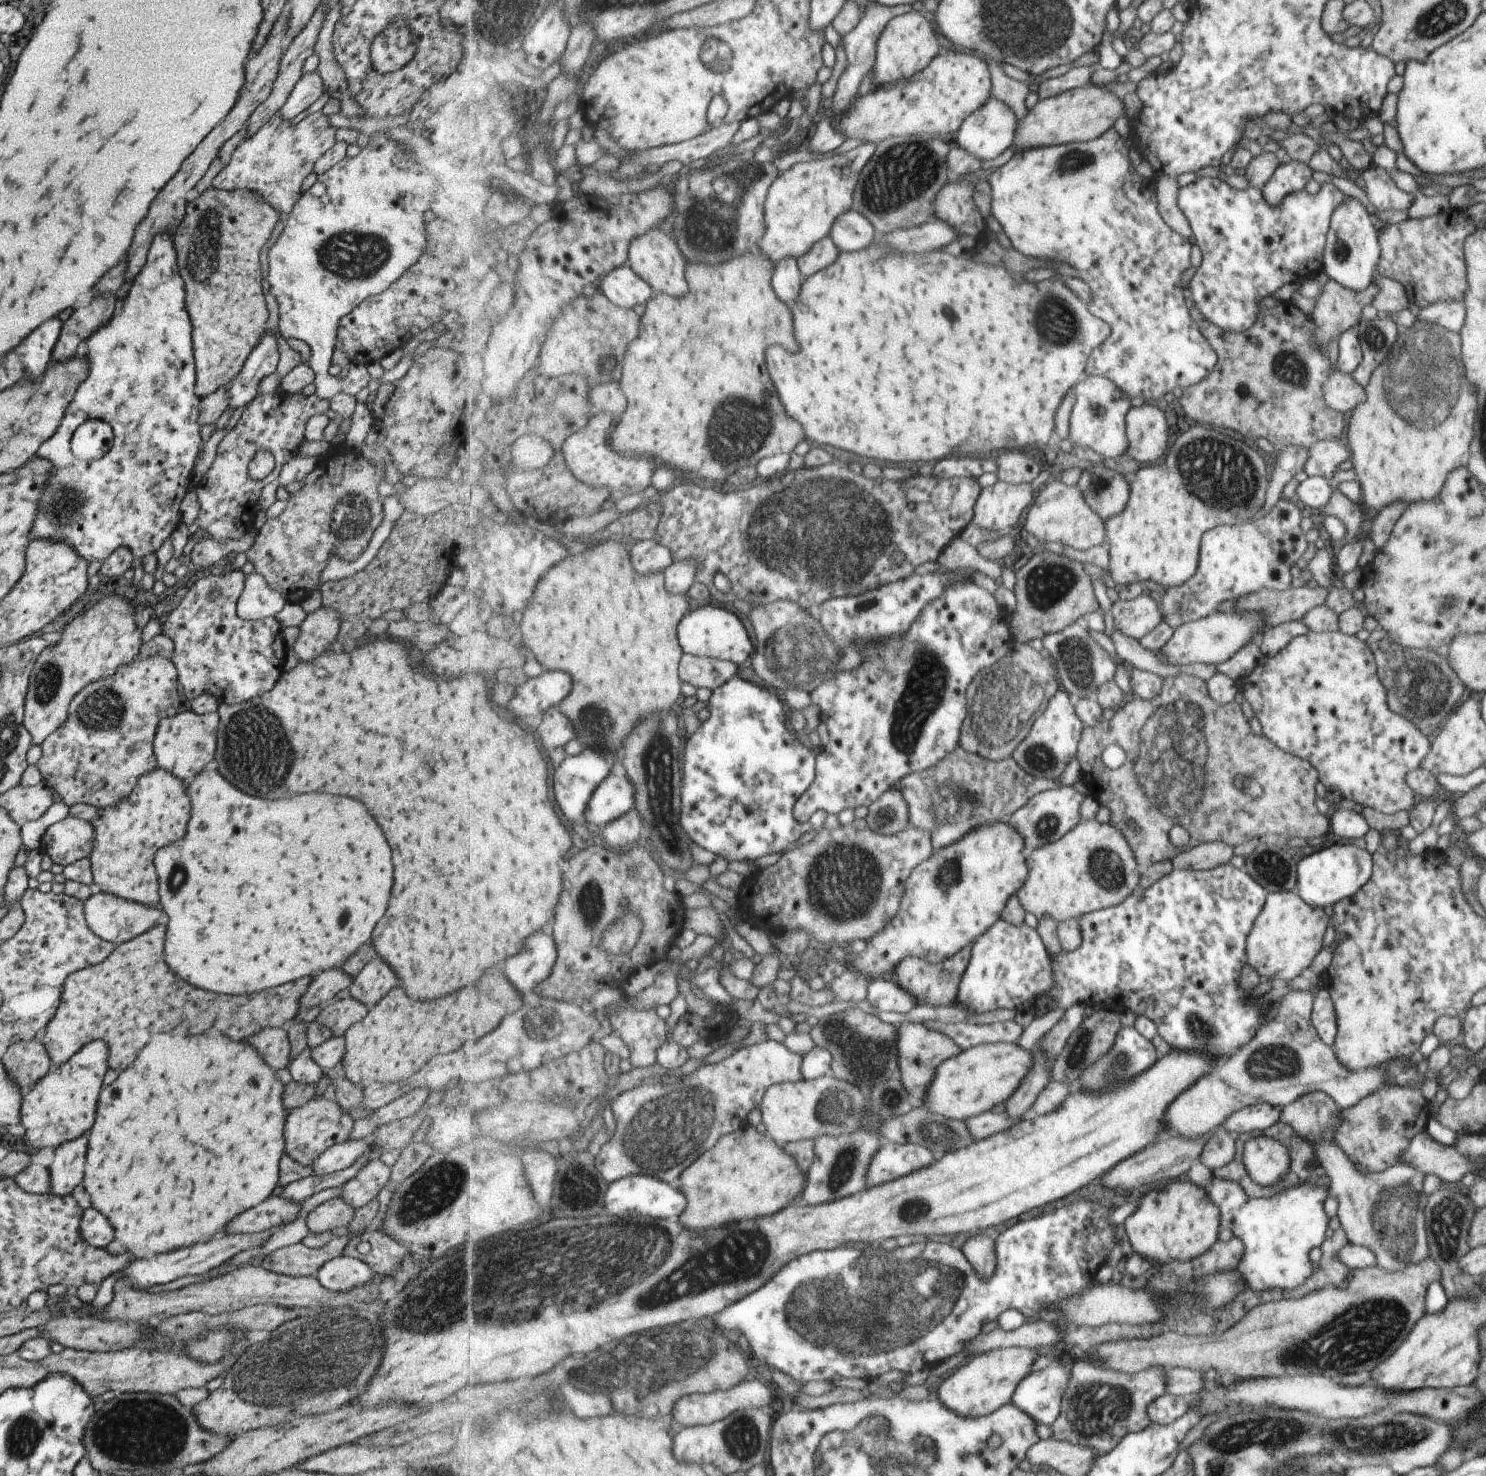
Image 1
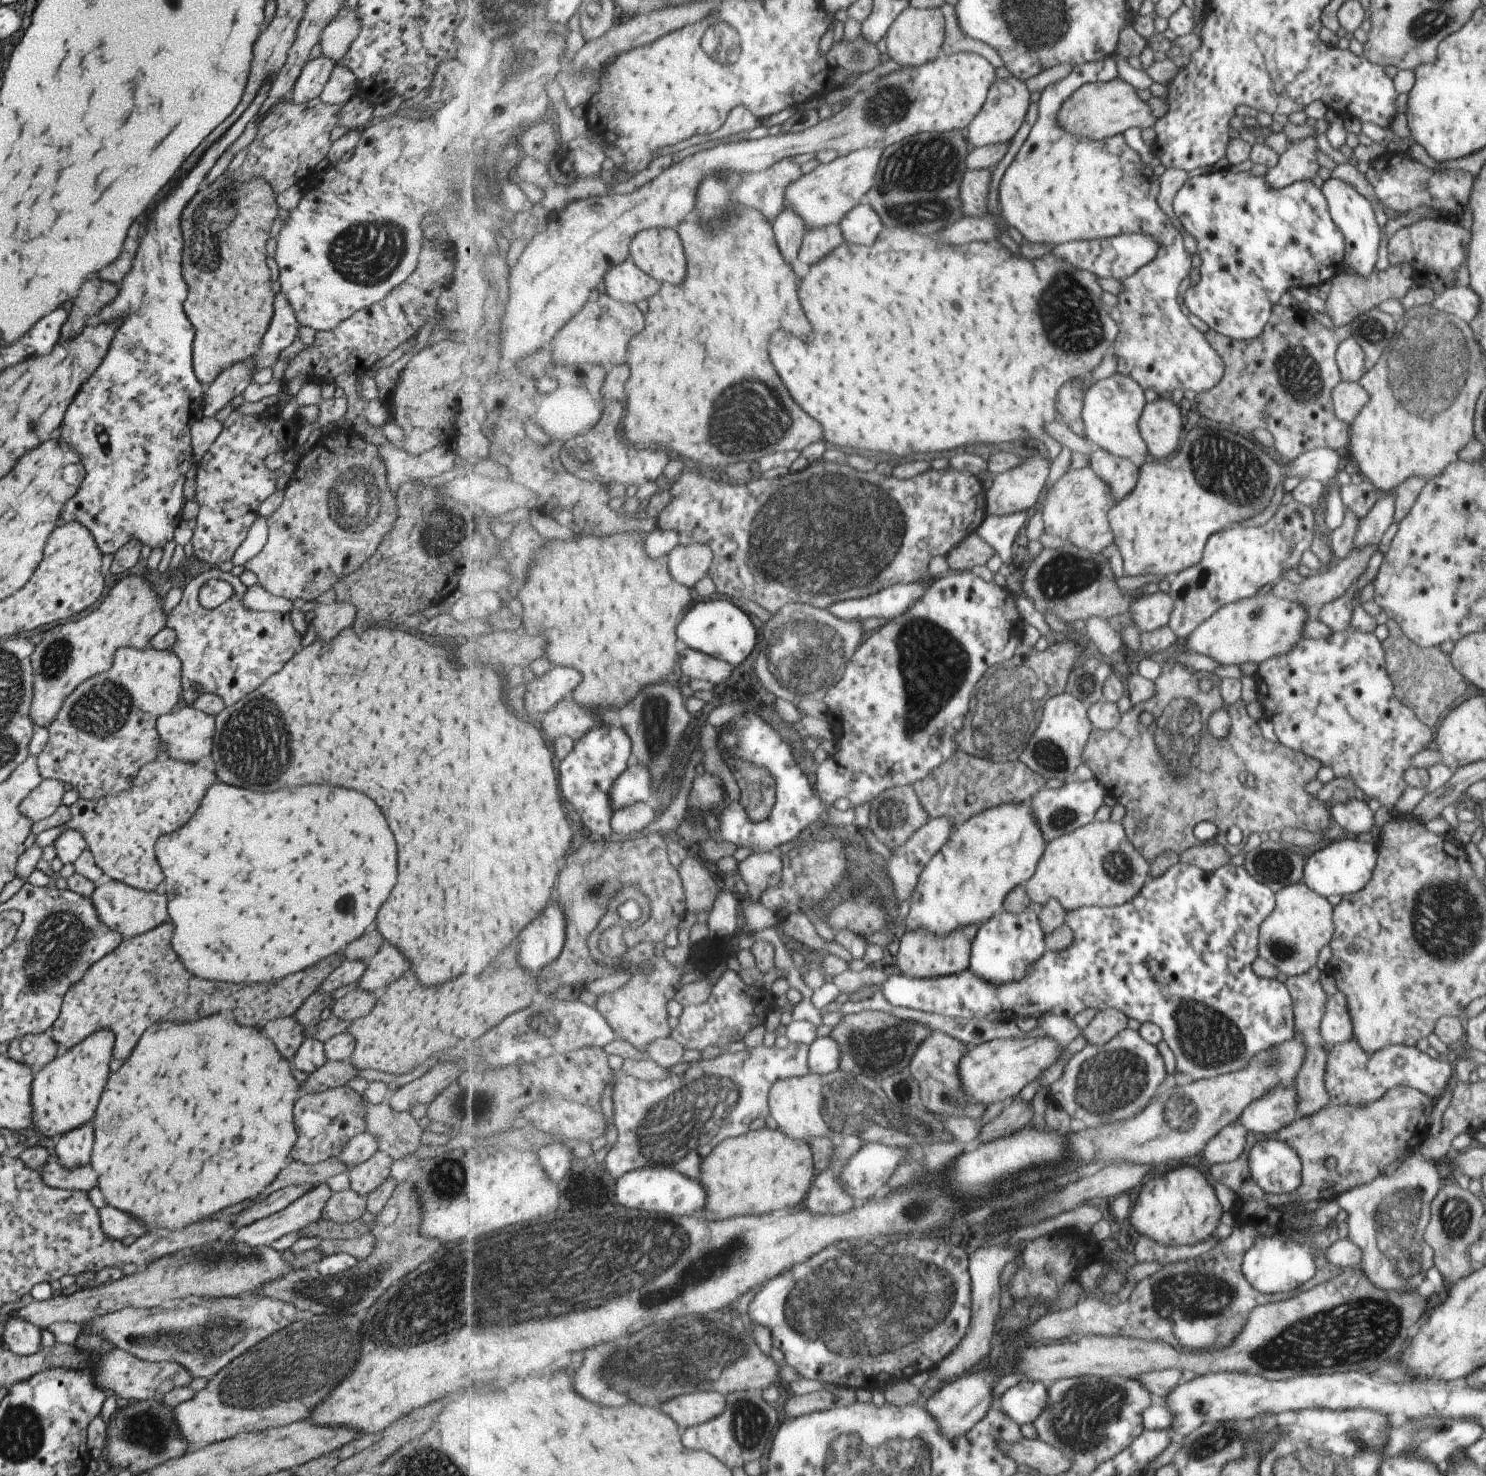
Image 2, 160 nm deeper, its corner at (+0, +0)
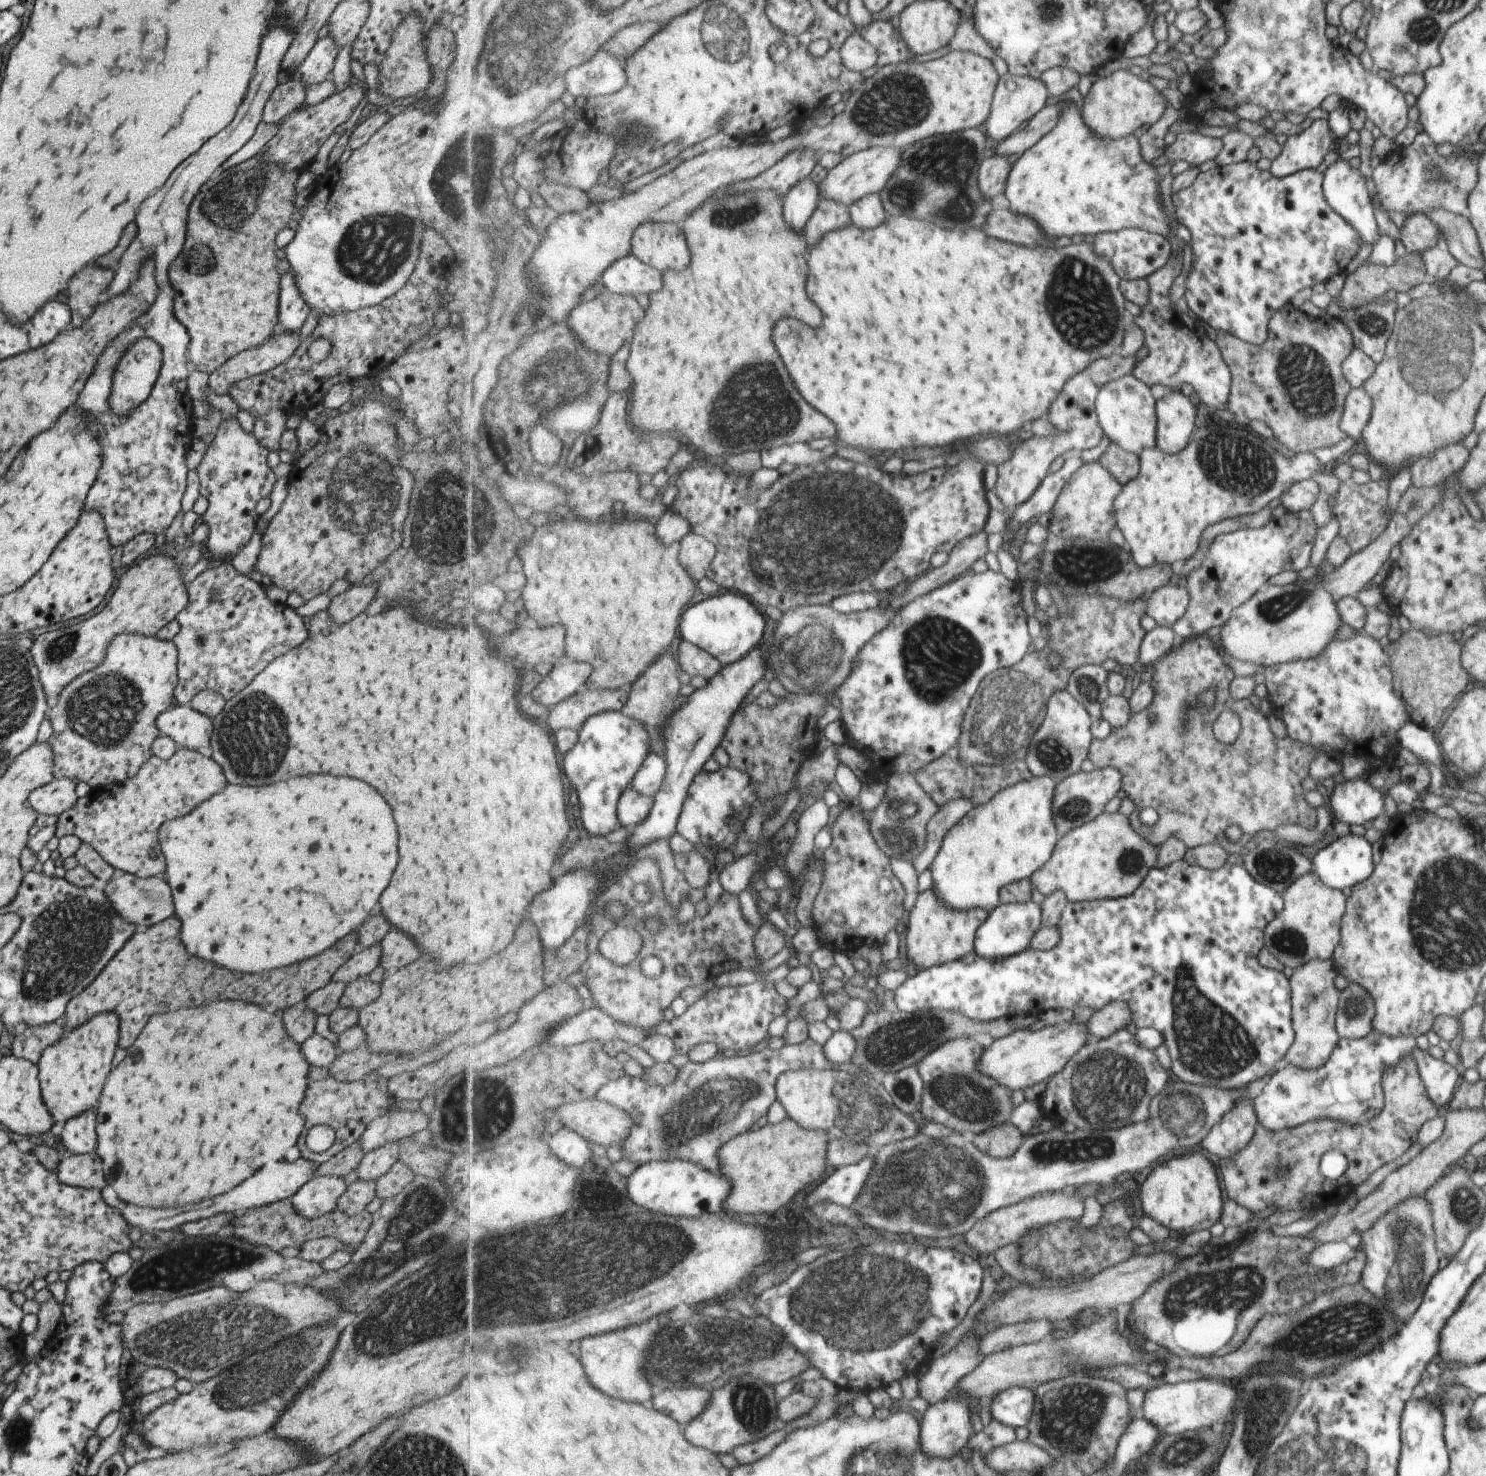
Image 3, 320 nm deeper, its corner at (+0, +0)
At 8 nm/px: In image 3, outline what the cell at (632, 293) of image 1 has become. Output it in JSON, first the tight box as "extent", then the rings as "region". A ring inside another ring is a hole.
{"extent":[599,255,664,294],"region":[[[637,255],[615,261],[603,274],[599,286],[617,294],[653,294],[663,288],[664,275]]]}

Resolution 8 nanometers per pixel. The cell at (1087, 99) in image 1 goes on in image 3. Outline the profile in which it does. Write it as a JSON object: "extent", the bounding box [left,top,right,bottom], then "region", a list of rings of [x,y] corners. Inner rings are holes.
{"extent":[1082,70,1167,139],"region":[[[1118,70],[1108,77],[1100,75],[1091,86],[1089,94],[1083,99],[1083,103],[1082,115],[1087,126],[1103,137],[1114,139],[1138,132],[1139,127],[1145,124],[1153,125],[1159,120],[1167,104],[1144,73],[1133,75],[1128,70]]]}

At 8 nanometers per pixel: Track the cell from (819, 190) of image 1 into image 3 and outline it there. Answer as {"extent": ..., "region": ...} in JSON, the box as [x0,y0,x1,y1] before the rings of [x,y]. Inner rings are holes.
{"extent":[818,147,904,206],"region":[[[871,147],[857,154],[843,158],[835,168],[829,170],[827,178],[818,184],[820,198],[833,199],[834,201],[851,206],[870,194],[880,193],[888,185],[897,169],[904,161],[904,147]]]}

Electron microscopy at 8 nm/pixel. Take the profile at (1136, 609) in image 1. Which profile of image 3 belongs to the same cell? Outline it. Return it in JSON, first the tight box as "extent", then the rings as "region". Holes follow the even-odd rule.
{"extent":[1145,585,1188,627],"region":[[[1163,585],[1154,590],[1145,600],[1145,614],[1159,627],[1170,627],[1179,620],[1188,608],[1188,590],[1178,585]]]}

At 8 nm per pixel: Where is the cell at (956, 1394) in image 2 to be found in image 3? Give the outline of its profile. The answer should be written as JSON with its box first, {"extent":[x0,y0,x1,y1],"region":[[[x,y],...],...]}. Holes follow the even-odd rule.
{"extent":[920,1399,978,1460],"region":[[[949,1399],[929,1406],[920,1423],[923,1452],[934,1460],[961,1454],[974,1436],[973,1429],[978,1427],[965,1402]]]}

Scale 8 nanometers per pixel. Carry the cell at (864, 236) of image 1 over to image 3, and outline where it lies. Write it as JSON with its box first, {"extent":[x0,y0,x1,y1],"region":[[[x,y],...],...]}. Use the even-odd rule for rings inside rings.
{"extent":[850,193,888,230],"region":[[[881,193],[870,194],[850,206],[852,222],[863,230],[877,228],[888,217]]]}

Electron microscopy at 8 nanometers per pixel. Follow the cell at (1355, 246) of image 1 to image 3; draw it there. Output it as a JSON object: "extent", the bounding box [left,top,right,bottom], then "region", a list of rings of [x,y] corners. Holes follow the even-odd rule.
{"extent":[1323,159,1377,242],"region":[[[1337,159],[1326,166],[1323,172],[1323,196],[1325,202],[1354,228],[1359,239],[1363,242],[1375,240],[1377,228],[1375,228],[1375,220],[1373,220],[1371,200],[1369,200],[1369,194],[1365,190],[1365,180],[1359,174],[1358,169],[1351,168],[1349,163],[1343,159]]]}

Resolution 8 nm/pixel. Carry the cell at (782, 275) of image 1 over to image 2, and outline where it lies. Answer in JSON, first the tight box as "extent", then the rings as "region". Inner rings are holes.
{"extent":[773,205,808,263],"region":[[[789,205],[773,222],[776,239],[784,257],[791,263],[800,258],[800,250],[808,231],[804,218]]]}

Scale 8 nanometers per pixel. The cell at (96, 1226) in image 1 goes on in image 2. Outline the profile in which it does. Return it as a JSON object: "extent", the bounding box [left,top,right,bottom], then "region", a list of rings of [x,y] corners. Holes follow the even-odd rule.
{"extent":[98,1206,145,1240],"region":[[[104,1206],[98,1209],[98,1217],[101,1230],[109,1237],[120,1240],[123,1236],[140,1237],[145,1234],[145,1224],[137,1222],[131,1214],[125,1214],[121,1210],[115,1210],[112,1206]]]}

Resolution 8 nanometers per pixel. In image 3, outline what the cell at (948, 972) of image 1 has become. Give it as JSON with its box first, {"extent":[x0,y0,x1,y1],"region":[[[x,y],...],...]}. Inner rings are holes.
{"extent":[906,888,989,970],"region":[[[933,888],[918,893],[914,907],[906,917],[908,959],[923,967],[923,970],[967,957],[975,952],[976,932],[988,920],[989,915],[989,911],[984,908],[968,911],[954,909],[946,905]]]}

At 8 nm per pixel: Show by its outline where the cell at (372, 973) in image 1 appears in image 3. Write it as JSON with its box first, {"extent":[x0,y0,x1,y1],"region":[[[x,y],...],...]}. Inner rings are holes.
{"extent":[378,928,419,972],"region":[[[393,928],[379,943],[381,954],[378,965],[387,972],[395,972],[419,956],[419,948],[413,944],[413,940]]]}

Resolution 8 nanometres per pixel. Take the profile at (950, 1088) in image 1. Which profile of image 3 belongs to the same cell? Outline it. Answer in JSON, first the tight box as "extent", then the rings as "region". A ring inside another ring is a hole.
{"extent":[979,1021,1089,1092],"region":[[[1069,1021],[1055,1026],[1045,1026],[1039,1030],[1019,1029],[1013,1034],[1003,1038],[996,1038],[991,1046],[987,1047],[982,1053],[979,1062],[979,1068],[988,1074],[992,1079],[999,1081],[1003,1086],[1006,1086],[1010,1092],[1013,1090],[1023,1090],[1027,1086],[1033,1086],[1037,1082],[1045,1082],[1055,1077],[1057,1073],[1063,1072],[1065,1067],[1072,1061],[1072,1058],[1084,1048],[1089,1036],[1088,1024]]]}

